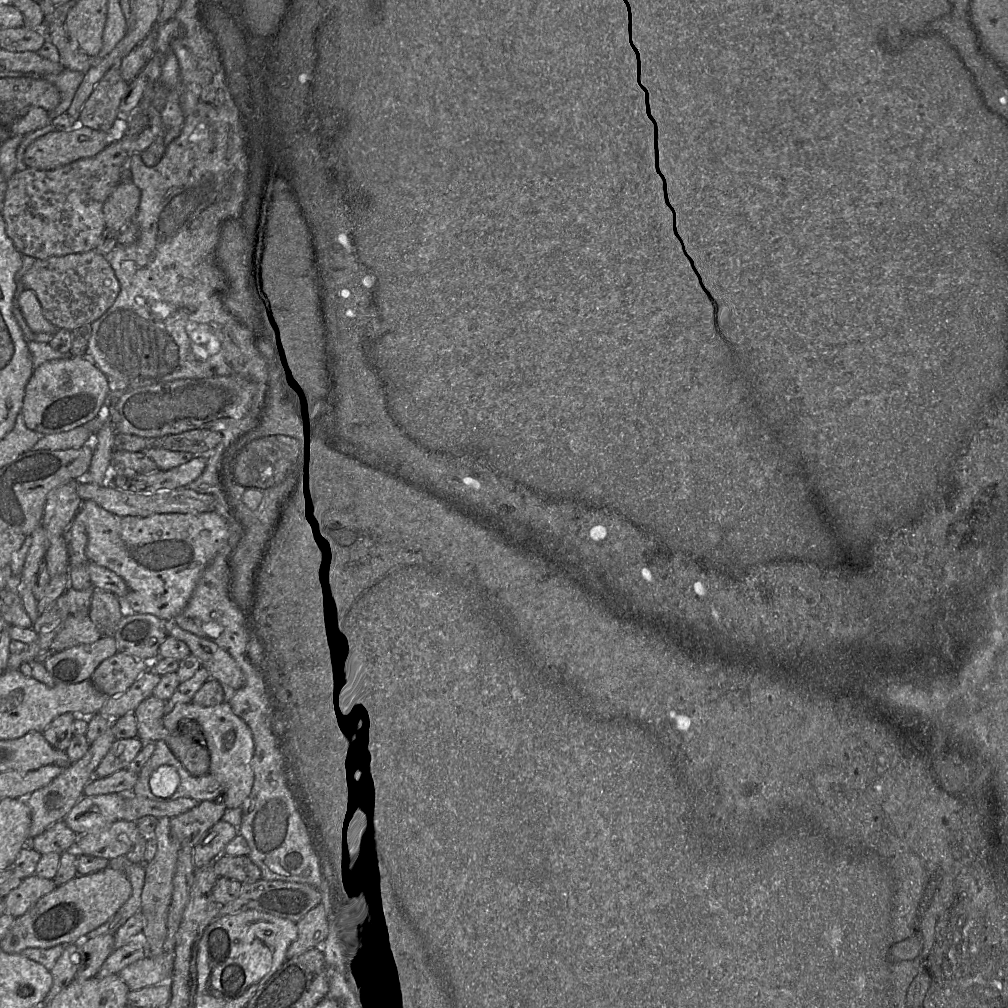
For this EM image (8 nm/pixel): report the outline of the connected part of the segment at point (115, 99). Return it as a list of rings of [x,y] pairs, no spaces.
[[[115,63],[95,86],[81,110],[79,125],[103,132],[111,130],[129,84],[121,76],[120,65]]]

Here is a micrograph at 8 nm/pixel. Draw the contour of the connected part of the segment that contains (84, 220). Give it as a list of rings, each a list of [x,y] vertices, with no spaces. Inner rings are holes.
[[[121,139],[107,145],[99,154],[83,158],[54,170],[26,168],[16,171],[7,180],[2,206],[6,233],[15,248],[22,254],[35,259],[65,256],[92,251],[106,229],[103,205],[124,178],[129,153],[121,147]]]

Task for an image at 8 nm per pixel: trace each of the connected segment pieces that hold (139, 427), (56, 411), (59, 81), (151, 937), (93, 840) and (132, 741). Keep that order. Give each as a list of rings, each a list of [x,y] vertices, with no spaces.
[[[239,375],[187,378],[160,382],[148,386],[129,388],[122,393],[115,404],[120,415],[117,430],[125,434],[155,438],[193,429],[203,429],[205,424],[224,418],[239,419],[222,436],[225,451],[240,436],[253,429],[259,416],[261,404],[257,383]]]
[[[66,356],[34,368],[26,385],[21,414],[30,430],[56,434],[94,419],[109,395],[107,376],[88,357]]]
[[[64,69],[58,74],[42,74],[42,77],[32,76],[32,79],[45,80],[52,83],[60,92],[60,103],[53,111],[49,112],[50,120],[68,111],[84,76],[85,74],[82,72],[69,69]]]
[[[168,817],[158,819],[154,838],[157,842],[157,852],[152,861],[144,864],[145,880],[141,893],[141,911],[146,919],[144,934],[150,945],[150,954],[159,955],[167,951],[165,941],[170,935],[168,913],[174,891],[173,881],[176,873],[178,853],[182,846],[173,834],[171,819]]]
[[[117,820],[105,830],[81,835],[75,845],[75,851],[77,856],[93,855],[109,861],[123,859],[141,835],[136,822]]]
[[[139,737],[116,739],[98,765],[95,777],[103,778],[125,769],[141,751],[144,742]]]

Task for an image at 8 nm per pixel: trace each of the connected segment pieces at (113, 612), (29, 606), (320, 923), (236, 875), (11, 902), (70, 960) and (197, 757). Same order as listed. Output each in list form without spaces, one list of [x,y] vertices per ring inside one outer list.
[[[93,587],[89,616],[103,635],[112,635],[124,617],[122,600],[110,591]]]
[[[42,525],[38,526],[31,534],[32,543],[27,552],[24,567],[18,583],[18,594],[30,619],[34,621],[40,615],[37,601],[32,589],[39,565],[45,559],[48,547],[46,532]]]
[[[322,903],[310,910],[297,924],[296,940],[287,951],[287,958],[298,956],[312,948],[322,947],[329,934],[329,923]]]
[[[222,854],[213,862],[218,877],[236,880],[242,884],[251,884],[262,879],[260,868],[249,856],[228,856]]]
[[[36,874],[29,876],[4,898],[5,913],[18,918],[55,888],[55,882],[52,879],[42,878]]]
[[[77,943],[68,944],[51,970],[53,984],[46,1002],[51,1001],[76,978],[78,968],[79,945]]]
[[[175,735],[175,749],[171,750],[182,765],[196,777],[204,776],[209,772],[210,753],[200,737],[192,738]]]

